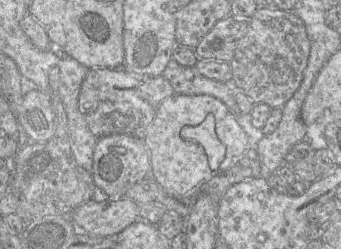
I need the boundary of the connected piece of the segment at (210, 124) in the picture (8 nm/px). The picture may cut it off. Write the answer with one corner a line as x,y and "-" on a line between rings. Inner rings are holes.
208,114
197,126
184,126
180,136
187,141
199,144
205,151
211,170
216,170
223,159
225,148
218,140
215,131
215,118

